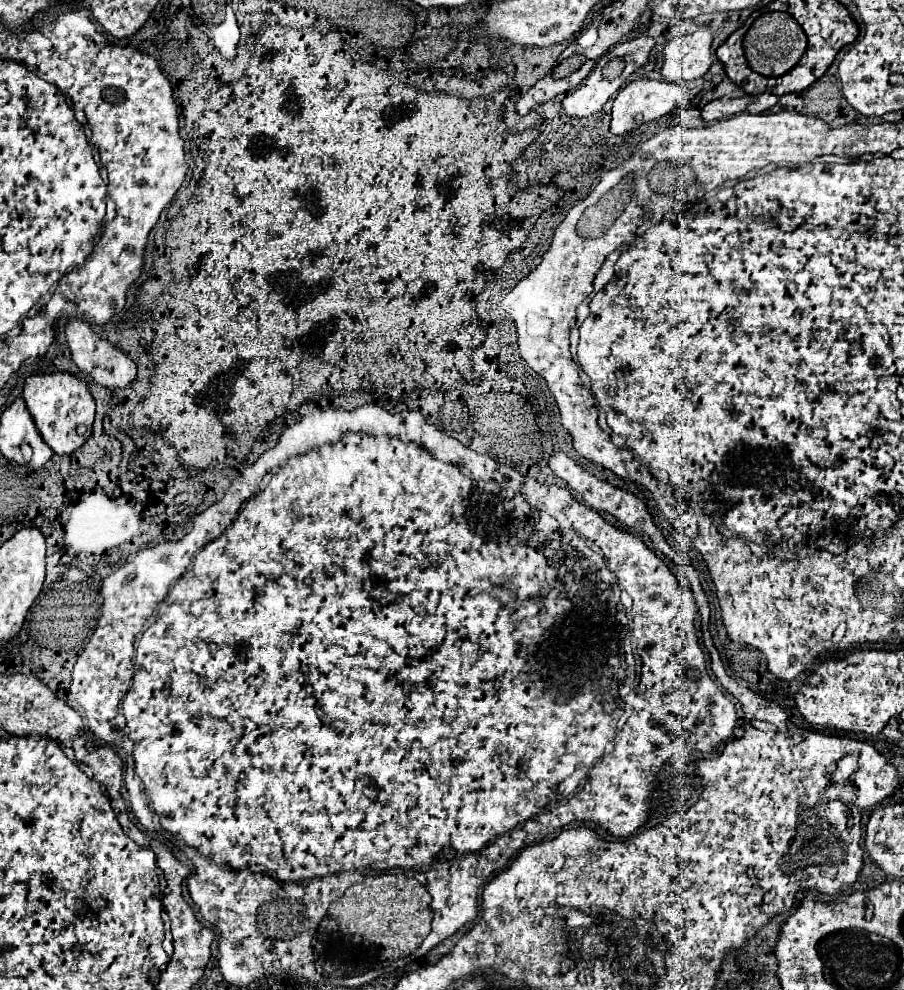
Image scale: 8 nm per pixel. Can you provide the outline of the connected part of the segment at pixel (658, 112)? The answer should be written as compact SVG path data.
M637 79L627 83L615 97L611 109L611 133L623 135L627 131L637 129L641 123L649 123L657 117L667 115L671 109L681 107L689 101L689 89L679 83L669 81L651 81L651 79Z

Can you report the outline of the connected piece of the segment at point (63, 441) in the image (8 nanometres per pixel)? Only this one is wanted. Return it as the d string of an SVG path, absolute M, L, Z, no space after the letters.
M69 373L31 375L23 387L23 399L43 441L57 455L71 455L83 445L85 439L75 433L75 427L79 423L85 423L87 427L91 427L95 417L95 401L87 389L87 383L83 383L79 377Z

